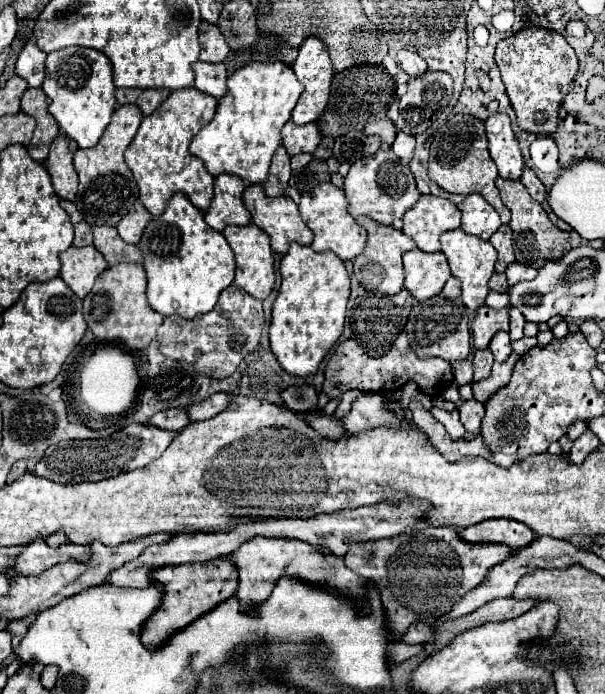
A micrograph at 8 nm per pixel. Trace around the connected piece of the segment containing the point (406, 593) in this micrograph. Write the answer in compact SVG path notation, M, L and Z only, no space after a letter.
M429 526L427 538L417 534L399 534L383 540L355 542L343 560L353 568L353 572L379 588L395 642L401 640L399 636L409 630L413 622L433 622L449 612L449 608L453 608L469 588L481 584L491 566L503 562L511 552L513 550L503 544L469 544L459 538L457 528Z

